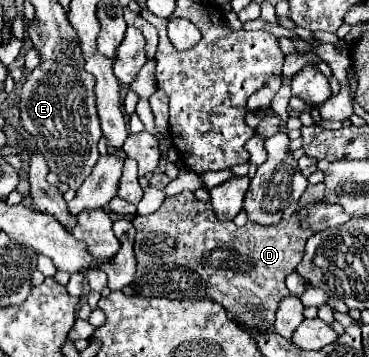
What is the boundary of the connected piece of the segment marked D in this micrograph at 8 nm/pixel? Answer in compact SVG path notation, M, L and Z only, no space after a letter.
M308 185L298 201L296 213L288 219L262 227L254 223L246 223L246 227L236 227L234 221L218 221L210 203L200 203L192 191L182 191L178 195L166 197L158 211L152 215L140 217L136 215L132 225L136 229L134 253L138 261L138 271L132 287L140 297L170 297L170 299L212 299L226 307L228 315L248 327L270 329L274 323L274 315L278 311L280 301L288 295L284 279L288 273L296 269L304 255L304 243L308 239L308 231L300 229L298 211L308 203L316 203L324 199L324 185Z

